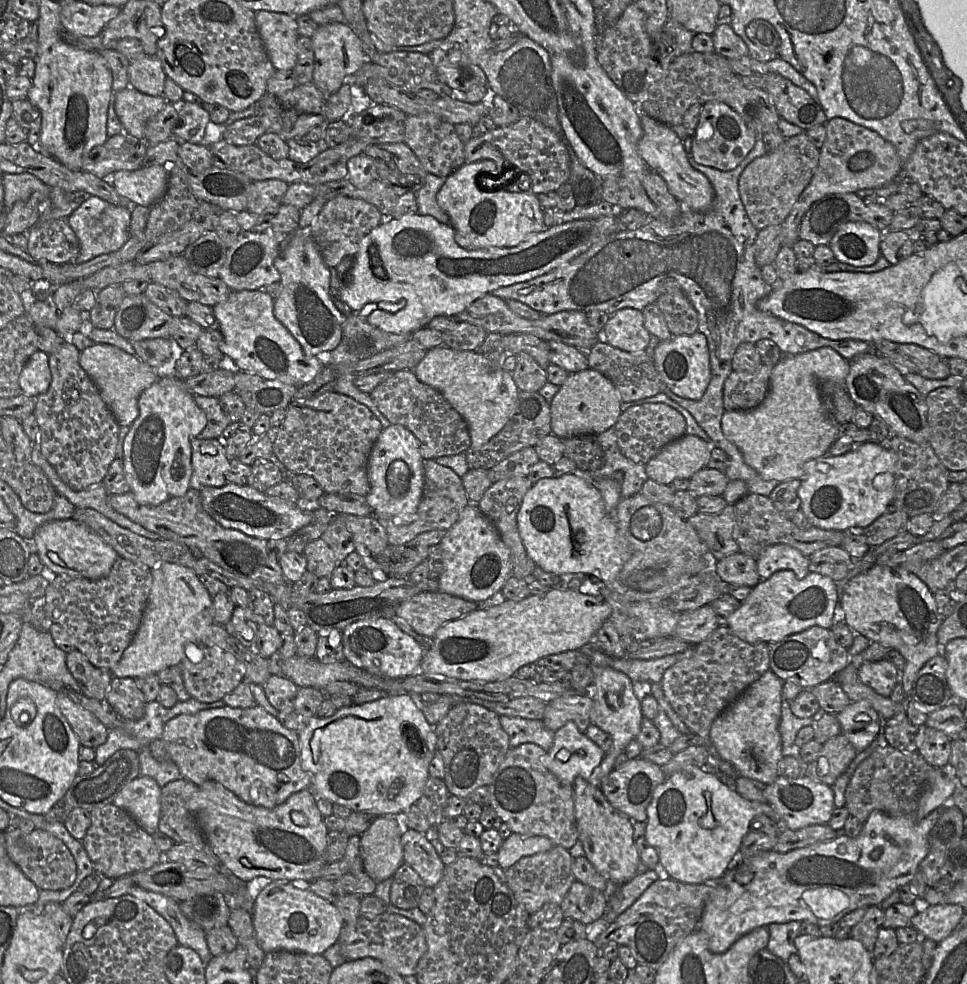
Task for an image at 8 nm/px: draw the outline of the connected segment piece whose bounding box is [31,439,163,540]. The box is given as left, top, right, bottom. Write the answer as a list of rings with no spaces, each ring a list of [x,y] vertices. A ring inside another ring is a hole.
[[[37,439],[37,443],[33,444],[31,462],[42,469],[42,471],[44,472],[44,474],[48,478],[49,482],[54,487],[56,493],[65,497],[76,508],[93,509],[93,510],[99,512],[100,514],[102,514],[104,517],[106,517],[110,521],[116,523],[117,525],[119,525],[119,526],[121,526],[121,527],[123,527],[123,528],[125,528],[125,529],[127,529],[127,530],[129,530],[137,535],[143,536],[143,537],[148,538],[150,540],[163,540],[158,534],[147,530],[146,528],[144,528],[140,524],[133,522],[132,520],[130,520],[126,516],[115,511],[108,503],[109,494],[107,493],[107,491],[103,485],[103,482],[91,485],[88,488],[83,489],[83,490],[74,490],[74,489],[70,488],[67,484],[65,484],[62,481],[62,479],[59,477],[59,475],[57,474],[56,470],[42,456],[42,454],[40,452],[39,444],[38,444],[38,439]]]

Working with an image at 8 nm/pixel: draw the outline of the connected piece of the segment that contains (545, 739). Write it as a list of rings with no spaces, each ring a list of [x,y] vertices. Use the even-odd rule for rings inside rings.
[[[505,715],[499,716],[499,719],[502,728],[509,736],[511,748],[523,743],[534,743],[547,752],[551,749],[554,732],[549,730],[542,720]]]

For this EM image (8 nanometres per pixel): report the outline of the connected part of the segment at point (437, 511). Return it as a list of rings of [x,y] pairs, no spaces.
[[[424,459],[424,491],[415,520],[410,523],[395,524],[391,519],[380,520],[386,529],[390,545],[404,544],[417,535],[430,530],[449,530],[460,518],[464,508],[470,503],[462,478],[452,469],[438,464],[434,459]]]

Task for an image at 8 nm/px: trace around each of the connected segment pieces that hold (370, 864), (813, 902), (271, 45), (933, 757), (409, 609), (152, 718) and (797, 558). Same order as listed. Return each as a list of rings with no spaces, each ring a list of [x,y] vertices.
[[[404,813],[376,817],[360,835],[365,872],[377,883],[392,878],[404,863],[401,838],[409,829]]]
[[[936,810],[923,818],[916,818],[915,815],[891,816],[881,811],[873,811],[864,822],[861,832],[854,837],[838,834],[835,838],[815,843],[810,846],[796,848],[789,852],[777,852],[769,850],[759,852],[753,855],[743,856],[740,850],[728,865],[727,871],[722,877],[721,883],[716,887],[713,896],[707,902],[700,919],[699,929],[705,933],[708,939],[708,947],[711,952],[721,954],[726,952],[740,937],[751,932],[752,930],[768,926],[772,923],[786,923],[790,921],[809,922],[816,925],[830,925],[839,922],[840,919],[862,907],[877,906],[894,891],[901,886],[909,884],[916,872],[920,868],[920,863],[929,852],[929,836],[940,816],[940,810]]]
[[[254,11],[256,24],[276,70],[292,70],[298,58],[297,19],[286,13]]]
[[[920,726],[916,735],[917,752],[935,768],[944,767],[948,764],[951,756],[951,738],[945,733]]]
[[[440,591],[421,592],[400,604],[396,616],[405,620],[418,634],[432,638],[445,623],[479,609],[478,603]]]
[[[192,697],[184,702],[178,701],[170,708],[164,707],[158,701],[149,702],[145,706],[144,714],[141,719],[136,721],[123,721],[123,729],[109,729],[106,741],[95,749],[95,759],[93,762],[101,765],[112,754],[120,749],[130,749],[139,752],[141,749],[146,748],[149,742],[155,739],[161,739],[165,724],[179,715],[195,714],[202,710],[214,709],[217,707],[220,708],[224,706],[226,706],[226,704],[223,700],[212,703],[202,703]]]
[[[785,544],[765,547],[756,557],[756,563],[761,580],[769,578],[779,570],[792,570],[798,579],[803,579],[810,572],[809,558]]]

